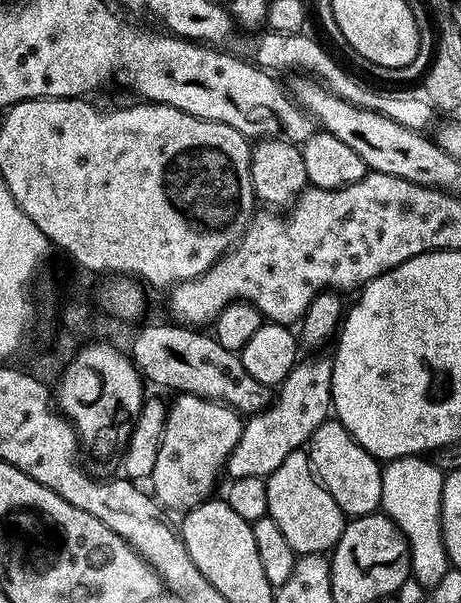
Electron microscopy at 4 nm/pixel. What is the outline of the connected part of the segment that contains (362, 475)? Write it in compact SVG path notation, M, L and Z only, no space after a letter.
M331 417L321 423L312 433L308 444L310 463L314 467L314 473L318 476L318 482L328 493L332 493L332 501L340 505L343 515L357 517L360 515L373 515L382 506L383 464L368 453L354 440L352 433L344 429L344 425L337 418Z

